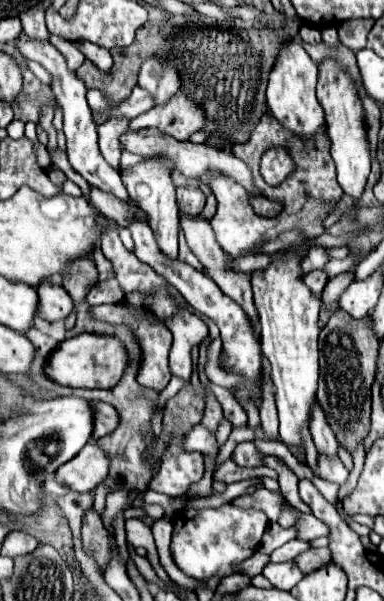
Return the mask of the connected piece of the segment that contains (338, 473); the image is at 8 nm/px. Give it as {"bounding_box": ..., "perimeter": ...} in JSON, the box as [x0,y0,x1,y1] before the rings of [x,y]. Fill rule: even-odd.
{"bounding_box":[317,456,349,484],"perimeter":[[[319,456],[319,472],[317,476],[329,482],[337,482],[337,484],[345,484],[345,476],[349,476],[349,472],[345,470],[345,466],[341,464],[341,460],[331,460],[325,456]]]}

